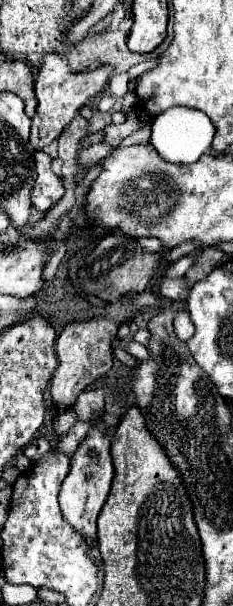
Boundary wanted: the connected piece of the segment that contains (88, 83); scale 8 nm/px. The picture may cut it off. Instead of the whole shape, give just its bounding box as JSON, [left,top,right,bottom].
[30,51,112,149]

